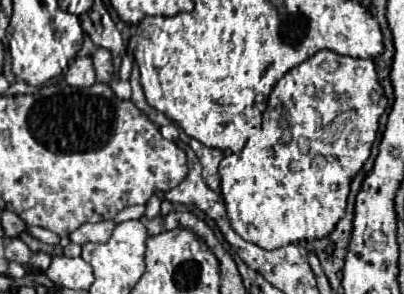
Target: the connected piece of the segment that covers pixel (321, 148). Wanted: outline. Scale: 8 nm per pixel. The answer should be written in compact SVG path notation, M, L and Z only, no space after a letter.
M320 50L306 62L288 70L276 82L268 98L268 108L262 114L260 134L252 136L240 154L226 154L218 168L228 220L236 234L264 250L276 250L286 244L328 236L344 216L350 182L370 156L372 144L376 140L378 120L386 106L388 100L376 80L372 60Z

